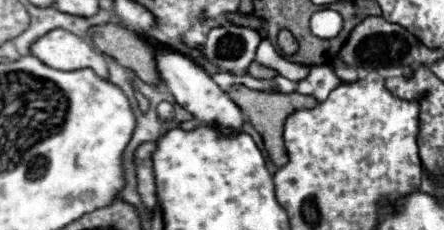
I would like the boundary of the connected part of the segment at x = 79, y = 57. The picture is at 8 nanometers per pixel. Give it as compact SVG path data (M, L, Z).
M51 30L31 44L31 54L43 64L57 70L79 70L93 68L101 78L107 78L105 56L99 54L87 40L67 32Z

